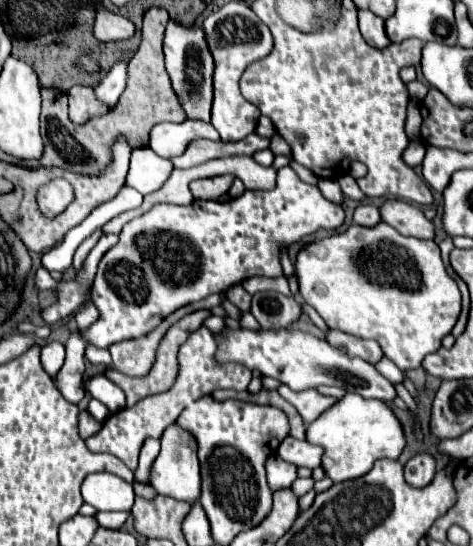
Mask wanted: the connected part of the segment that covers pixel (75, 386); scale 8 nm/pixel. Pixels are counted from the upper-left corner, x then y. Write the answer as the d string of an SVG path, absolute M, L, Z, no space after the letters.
M78 332L72 333L69 341L65 343L65 363L59 369L59 373L55 375L55 385L61 391L61 395L71 401L71 403L79 403L83 399L83 373L85 373L85 359L83 359L83 351L85 351L85 343L83 337Z

